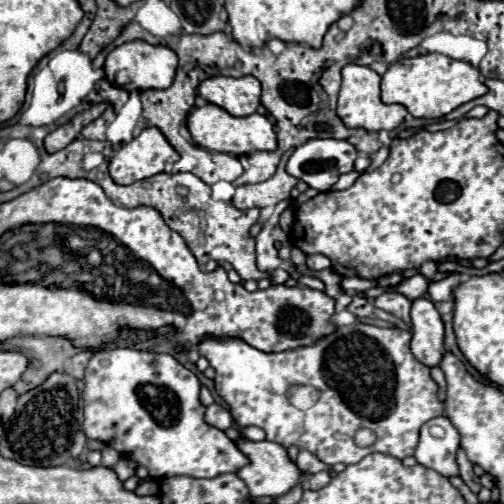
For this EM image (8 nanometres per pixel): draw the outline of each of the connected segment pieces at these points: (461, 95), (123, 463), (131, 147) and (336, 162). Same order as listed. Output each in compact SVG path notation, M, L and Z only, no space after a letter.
M426 54L418 58L402 58L386 70L382 76L382 102L402 104L414 118L438 120L458 106L484 96L488 88L482 82L478 68L462 60L452 60L442 54Z
M120 458L118 460L118 464L114 466L114 472L116 472L116 476L124 482L124 480L128 480L132 474L134 474L134 470L136 470L136 462L134 460L128 460L128 458Z
M144 128L140 136L136 136L132 142L122 144L114 150L114 156L110 158L110 176L116 184L134 184L134 180L146 180L150 176L156 176L158 172L168 172L168 168L178 162L178 152L168 144L168 140L162 136L158 128Z
M314 138L314 140L308 140L306 144L302 144L294 150L294 154L290 156L290 160L286 164L286 172L290 172L290 176L294 176L298 180L304 180L310 188L316 188L318 192L326 192L338 182L338 178L342 174L354 170L356 156L358 156L356 148L346 140Z

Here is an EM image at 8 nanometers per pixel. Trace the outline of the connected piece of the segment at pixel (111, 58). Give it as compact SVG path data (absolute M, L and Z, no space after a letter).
M142 40L126 42L126 44L114 48L106 56L106 64L104 64L104 72L106 72L106 78L110 80L110 84L122 86L126 90L140 90L140 92L152 90L152 88L156 88L156 90L170 88L170 84L174 82L174 76L176 76L176 68L178 68L178 58L170 48L152 46Z

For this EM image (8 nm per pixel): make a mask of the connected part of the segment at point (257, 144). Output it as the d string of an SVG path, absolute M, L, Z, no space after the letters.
M206 104L202 108L194 108L188 116L188 132L192 136L192 142L200 148L206 148L210 152L226 152L234 156L250 154L254 150L276 150L276 134L266 116L250 114L250 116L230 116L226 110Z

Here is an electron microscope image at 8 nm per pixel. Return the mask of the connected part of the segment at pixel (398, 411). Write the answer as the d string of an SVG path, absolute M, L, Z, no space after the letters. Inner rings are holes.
M354 324L338 326L336 334L330 334L314 346L304 346L280 354L264 354L242 340L218 342L212 338L206 338L198 346L198 352L216 370L214 390L230 406L232 418L238 426L258 426L266 432L266 440L276 442L284 448L296 446L298 450L308 450L324 464L334 466L356 464L368 452L384 452L404 460L406 456L414 454L422 424L444 414L444 404L436 396L438 384L432 380L430 368L418 362L410 352L410 336L410 332L400 328ZM292 384L310 384L318 388L320 400L308 410L294 408L286 396L286 388ZM362 428L370 428L376 434L376 442L368 448L360 448L354 442L356 432Z

